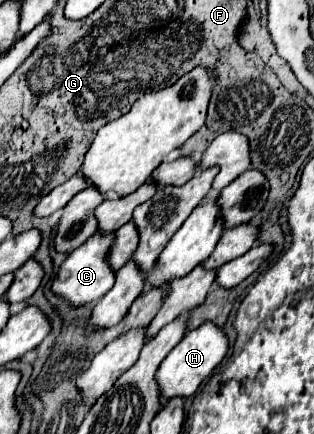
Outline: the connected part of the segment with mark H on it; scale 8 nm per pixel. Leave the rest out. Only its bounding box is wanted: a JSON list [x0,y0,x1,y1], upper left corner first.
[157,324,229,406]

